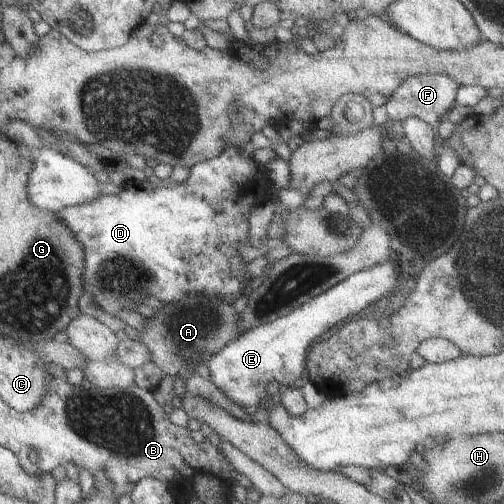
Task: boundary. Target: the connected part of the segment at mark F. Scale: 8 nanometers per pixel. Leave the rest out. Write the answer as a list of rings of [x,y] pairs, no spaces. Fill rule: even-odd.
[[[436,73],[412,75],[405,78],[383,104],[388,123],[398,125],[407,118],[415,118],[435,128],[453,107],[454,95],[458,87],[459,85],[455,82]]]

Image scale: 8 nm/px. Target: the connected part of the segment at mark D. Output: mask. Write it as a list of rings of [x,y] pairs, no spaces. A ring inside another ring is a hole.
[[[228,143],[223,151],[215,157],[203,160],[196,163],[194,166],[189,167],[189,176],[181,182],[181,184],[173,184],[173,186],[158,186],[154,179],[149,179],[145,182],[133,181],[127,182],[121,186],[119,192],[115,194],[100,195],[85,204],[77,204],[77,206],[67,206],[57,212],[57,218],[61,220],[67,229],[74,235],[74,238],[80,243],[83,250],[84,266],[82,273],[83,289],[91,294],[95,304],[99,306],[105,313],[114,316],[113,313],[121,308],[128,308],[135,311],[136,306],[140,303],[145,296],[155,296],[161,302],[165,300],[175,300],[175,302],[182,298],[186,293],[203,293],[204,295],[217,295],[224,302],[233,303],[242,293],[244,288],[248,285],[252,278],[247,272],[247,263],[243,262],[238,257],[239,249],[241,246],[250,246],[250,238],[248,236],[249,230],[249,215],[250,210],[254,208],[249,195],[249,179],[253,174],[264,170],[263,166],[257,164],[252,156],[243,154],[242,146],[237,147]]]

